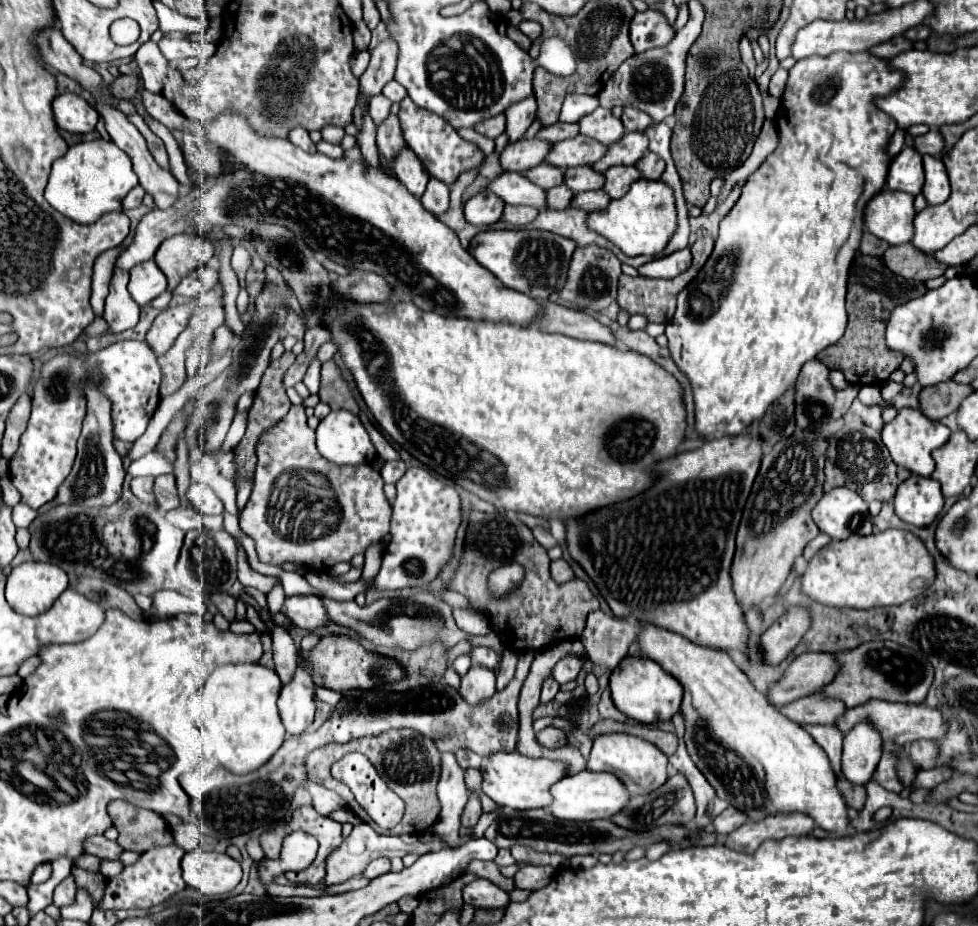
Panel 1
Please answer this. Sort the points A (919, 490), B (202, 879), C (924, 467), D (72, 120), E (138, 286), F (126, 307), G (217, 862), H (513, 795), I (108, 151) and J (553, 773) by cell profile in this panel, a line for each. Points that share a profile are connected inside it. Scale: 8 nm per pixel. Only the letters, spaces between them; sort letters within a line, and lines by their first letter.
A
B G
C
D
E
F
H J
I

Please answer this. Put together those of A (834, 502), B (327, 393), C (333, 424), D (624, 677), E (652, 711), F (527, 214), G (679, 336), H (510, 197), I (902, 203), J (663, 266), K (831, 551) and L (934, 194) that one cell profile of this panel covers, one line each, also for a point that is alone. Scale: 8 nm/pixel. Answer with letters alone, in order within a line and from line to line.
A
B
C
D E
F
G
H
I
J
K
L

